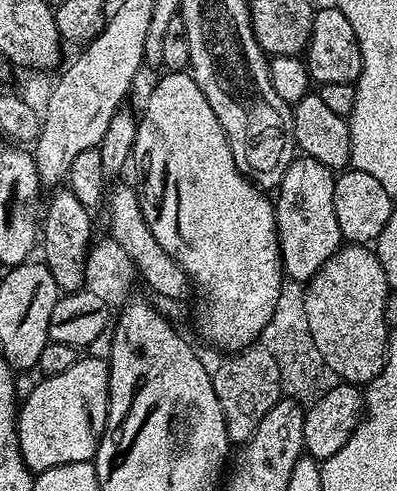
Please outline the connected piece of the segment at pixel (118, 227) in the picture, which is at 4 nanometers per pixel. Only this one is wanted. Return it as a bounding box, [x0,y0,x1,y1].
[108,180,192,298]

